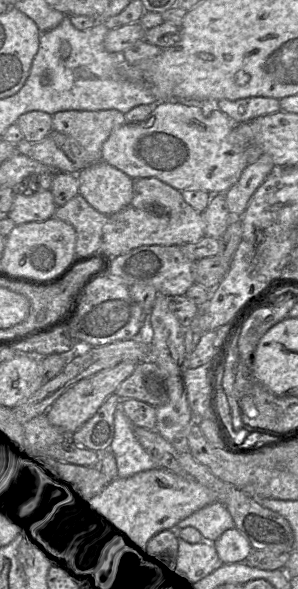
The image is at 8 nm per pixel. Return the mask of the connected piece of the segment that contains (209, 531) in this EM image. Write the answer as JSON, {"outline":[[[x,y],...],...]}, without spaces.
{"outline":[[[211,503],[181,520],[174,529],[179,532],[186,527],[196,528],[205,539],[216,541],[225,531],[235,527],[234,520],[226,507],[219,503]]]}

